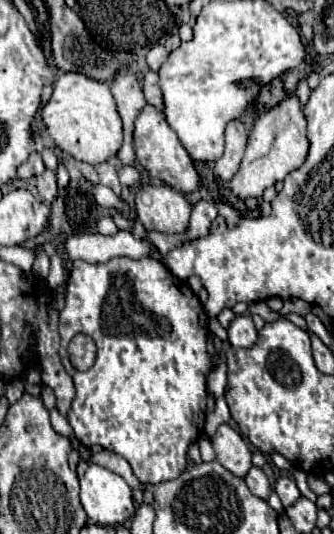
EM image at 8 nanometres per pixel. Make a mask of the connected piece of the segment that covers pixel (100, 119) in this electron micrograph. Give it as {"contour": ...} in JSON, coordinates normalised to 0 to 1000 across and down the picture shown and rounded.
{"contour":[[[177,137],[153,185],[123,200],[123,219],[165,272],[189,287],[219,290],[231,301],[308,305],[362,275],[362,219],[350,215],[344,185],[320,155],[290,155],[231,137]]]}

